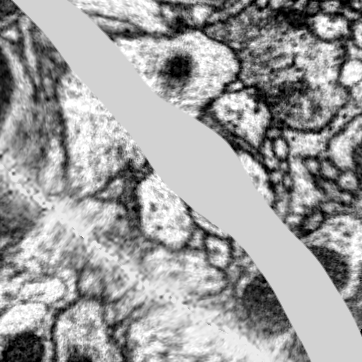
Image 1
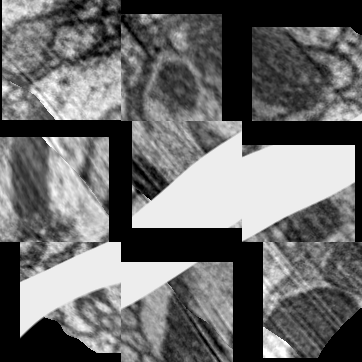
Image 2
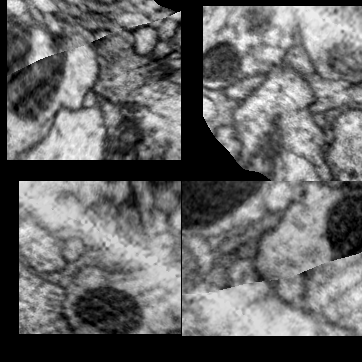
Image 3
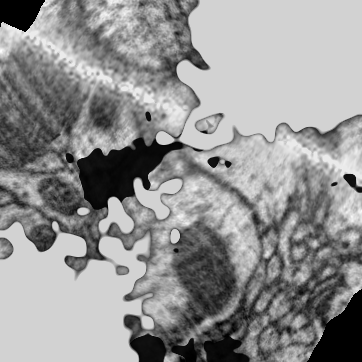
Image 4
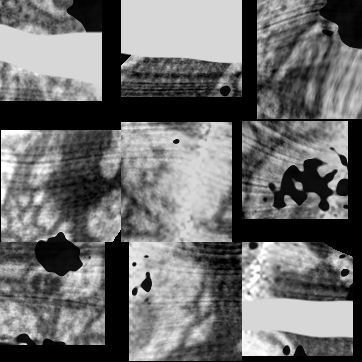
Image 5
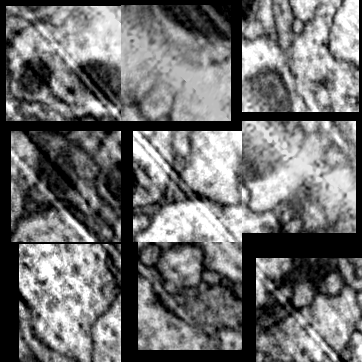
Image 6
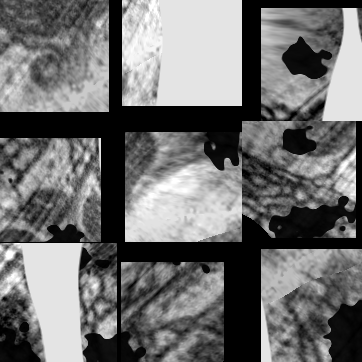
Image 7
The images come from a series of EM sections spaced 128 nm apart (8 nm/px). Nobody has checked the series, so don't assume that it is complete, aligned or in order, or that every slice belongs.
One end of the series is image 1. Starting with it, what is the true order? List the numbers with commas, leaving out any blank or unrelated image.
1, 3, 6, 2, 4, 7, 5

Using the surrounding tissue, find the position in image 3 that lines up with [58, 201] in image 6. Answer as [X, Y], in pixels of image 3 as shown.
[336, 118]

